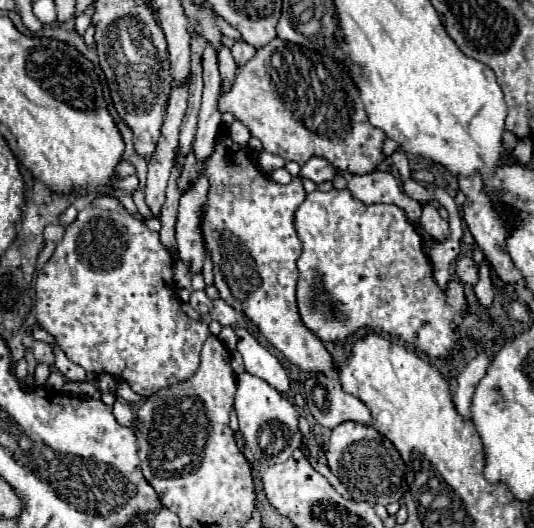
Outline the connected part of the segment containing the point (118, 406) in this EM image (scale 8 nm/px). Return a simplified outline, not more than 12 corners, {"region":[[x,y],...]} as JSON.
{"region":[[117,400],[113,414],[119,424],[131,426],[133,412],[129,404]]}

